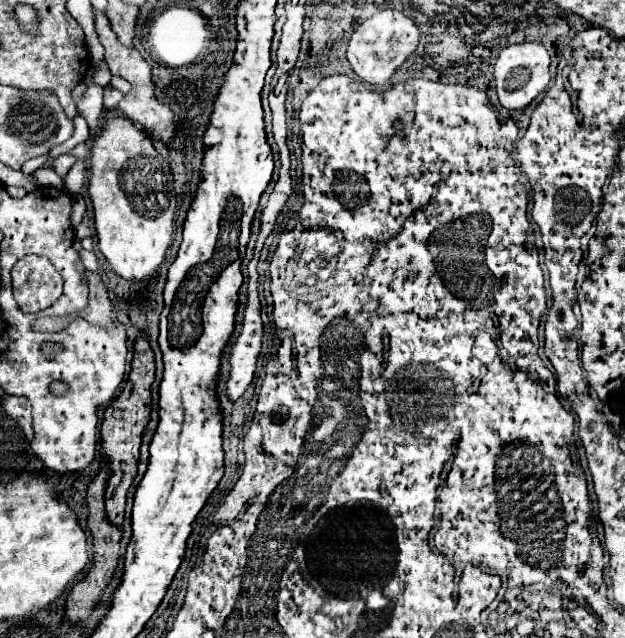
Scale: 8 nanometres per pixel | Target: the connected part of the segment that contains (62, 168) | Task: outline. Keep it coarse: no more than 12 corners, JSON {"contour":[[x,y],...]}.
{"contour":[[70,153],[52,159],[52,169],[60,177],[68,173],[76,157]]}

